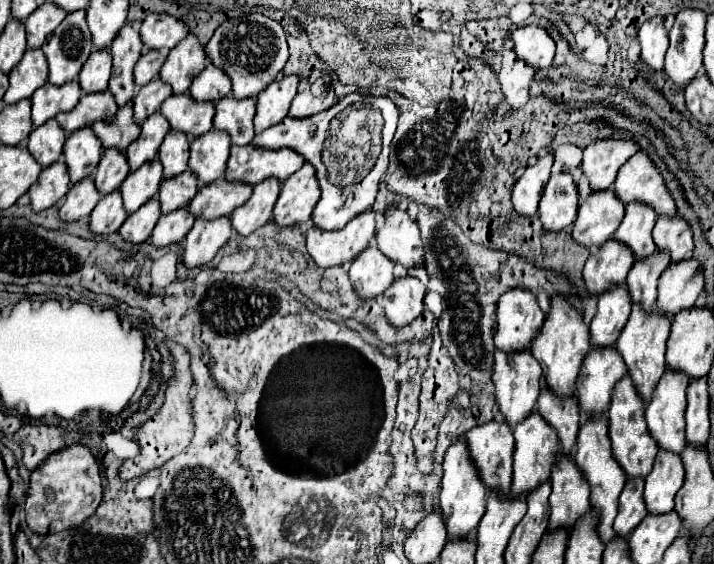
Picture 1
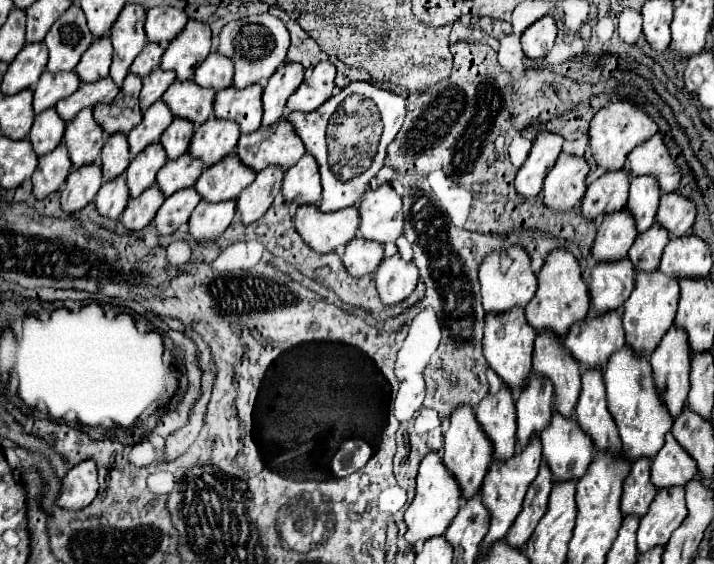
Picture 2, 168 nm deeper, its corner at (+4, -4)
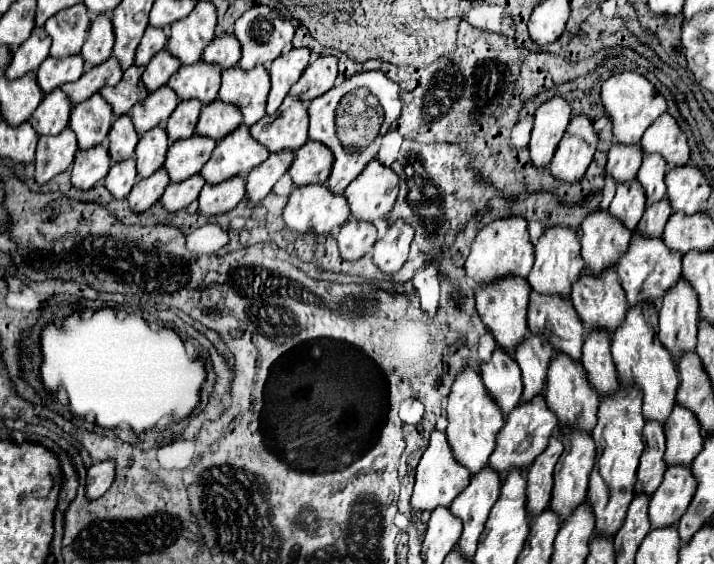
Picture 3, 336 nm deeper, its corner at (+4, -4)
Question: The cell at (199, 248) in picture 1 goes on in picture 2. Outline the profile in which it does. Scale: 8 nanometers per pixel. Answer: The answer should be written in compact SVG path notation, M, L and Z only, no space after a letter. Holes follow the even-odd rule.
M202 199L188 221L192 237L198 241L220 237L234 219L234 207L236 207L234 199L222 203L208 203Z

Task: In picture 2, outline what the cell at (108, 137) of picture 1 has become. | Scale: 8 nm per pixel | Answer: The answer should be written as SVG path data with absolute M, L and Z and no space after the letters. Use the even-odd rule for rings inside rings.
M128 73L124 85L112 103L98 103L94 107L94 119L102 125L106 135L112 133L128 133L142 119L142 111L138 105L138 95L142 89L142 79L138 75Z

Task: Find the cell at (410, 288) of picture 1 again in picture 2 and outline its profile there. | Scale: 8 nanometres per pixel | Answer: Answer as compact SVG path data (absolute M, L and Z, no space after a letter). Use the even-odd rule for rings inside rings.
M400 253L384 257L376 269L376 287L384 303L394 305L404 301L416 287L418 269L414 263L406 263Z

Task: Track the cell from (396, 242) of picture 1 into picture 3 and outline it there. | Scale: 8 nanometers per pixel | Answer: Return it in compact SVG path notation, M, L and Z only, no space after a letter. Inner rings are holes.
M374 159L372 163L366 165L366 169L348 185L344 197L348 199L350 211L354 219L366 221L366 223L376 223L378 219L388 219L390 211L396 203L396 187L398 187L398 177L390 167L384 167Z

